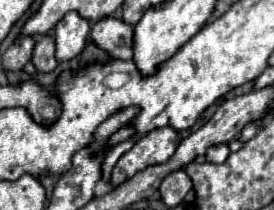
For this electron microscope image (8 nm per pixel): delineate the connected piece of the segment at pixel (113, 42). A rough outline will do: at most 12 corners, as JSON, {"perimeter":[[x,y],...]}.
{"perimeter":[[105,17],[91,41],[113,59],[133,57],[133,27]]}

